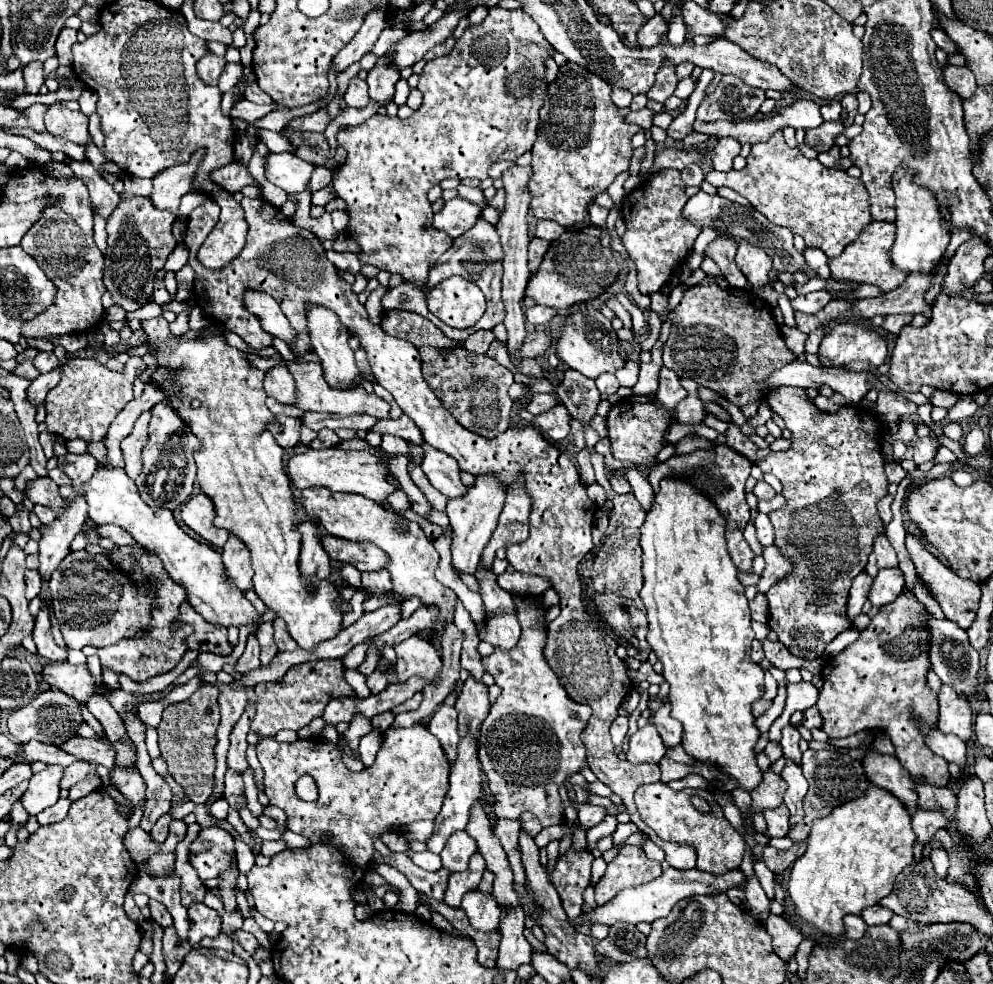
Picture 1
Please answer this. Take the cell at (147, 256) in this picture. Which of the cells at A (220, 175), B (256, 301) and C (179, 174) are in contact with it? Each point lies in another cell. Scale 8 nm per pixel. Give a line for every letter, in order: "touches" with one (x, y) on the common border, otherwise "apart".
A: apart
B: apart
C: touches (162, 208)

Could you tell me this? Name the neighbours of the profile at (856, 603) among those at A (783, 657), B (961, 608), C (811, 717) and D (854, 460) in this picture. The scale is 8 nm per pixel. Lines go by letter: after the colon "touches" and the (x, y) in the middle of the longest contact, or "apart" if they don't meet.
A: apart
B: apart
C: apart
D: touches (848, 594)

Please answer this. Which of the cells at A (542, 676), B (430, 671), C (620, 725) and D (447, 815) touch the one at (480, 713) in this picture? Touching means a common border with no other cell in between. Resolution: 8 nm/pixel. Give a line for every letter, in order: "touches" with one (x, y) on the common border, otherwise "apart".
A: touches (483, 720)
B: apart
C: apart
D: touches (470, 733)

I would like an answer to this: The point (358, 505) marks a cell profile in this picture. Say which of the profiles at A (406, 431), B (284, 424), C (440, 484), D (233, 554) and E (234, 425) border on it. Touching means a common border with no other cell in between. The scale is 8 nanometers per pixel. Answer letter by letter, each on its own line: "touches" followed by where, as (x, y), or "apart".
A: apart
B: apart
C: apart
D: apart
E: touches (299, 507)

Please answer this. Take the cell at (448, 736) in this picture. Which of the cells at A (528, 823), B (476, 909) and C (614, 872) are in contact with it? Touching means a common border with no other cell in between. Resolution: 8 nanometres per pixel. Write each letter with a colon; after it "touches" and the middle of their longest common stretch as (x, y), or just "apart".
A: apart
B: apart
C: apart

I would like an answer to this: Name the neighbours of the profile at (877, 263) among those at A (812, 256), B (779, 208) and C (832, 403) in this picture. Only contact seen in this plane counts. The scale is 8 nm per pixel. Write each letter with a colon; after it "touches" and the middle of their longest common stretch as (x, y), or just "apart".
A: touches (829, 267)
B: touches (852, 241)
C: apart

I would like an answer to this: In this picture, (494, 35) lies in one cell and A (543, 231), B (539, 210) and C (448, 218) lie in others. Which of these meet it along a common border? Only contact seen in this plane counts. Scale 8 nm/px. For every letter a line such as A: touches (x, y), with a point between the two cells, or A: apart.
A: apart
B: touches (538, 117)
C: touches (440, 229)

